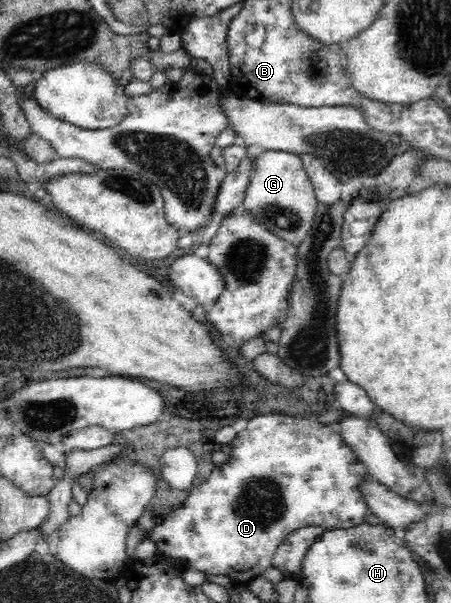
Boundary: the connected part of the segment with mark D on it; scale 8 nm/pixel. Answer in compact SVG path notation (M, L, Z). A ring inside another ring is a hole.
M258 415L249 419L247 429L238 432L230 446L229 459L222 466L213 468L209 479L198 488L183 484L190 496L146 534L166 558L177 559L182 564L190 562L195 570L225 575L230 584L247 587L272 565L277 547L294 530L309 525L333 530L366 521L369 510L359 493L359 486L369 474L345 439L326 424L307 417Z

